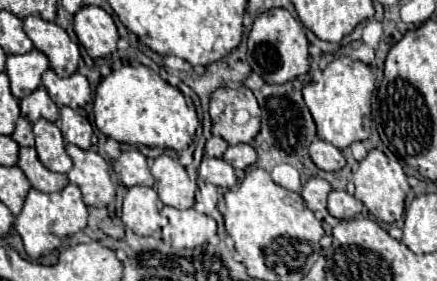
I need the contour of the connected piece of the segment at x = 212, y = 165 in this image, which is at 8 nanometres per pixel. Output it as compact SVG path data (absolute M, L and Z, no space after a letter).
M204 158L198 169L199 178L214 186L232 188L236 184L234 168L222 158Z

